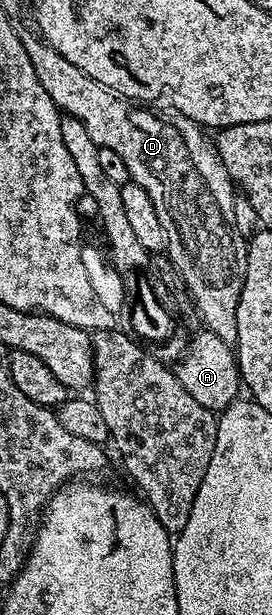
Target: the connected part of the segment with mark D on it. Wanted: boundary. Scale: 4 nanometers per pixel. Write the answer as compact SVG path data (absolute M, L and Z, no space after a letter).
M30 32L22 34L23 46L25 55L29 55L29 63L33 63L33 71L37 71L37 79L41 79L41 87L49 91L53 103L60 111L83 122L93 143L97 143L100 149L117 151L117 155L125 159L131 180L145 187L145 195L149 195L153 211L157 211L157 219L161 219L161 227L167 236L166 256L177 267L181 279L185 279L200 322L207 331L223 339L227 345L234 346L237 339L237 303L247 266L247 241L237 233L234 226L233 203L237 189L225 171L219 154L215 152L212 138L207 138L208 134L193 119L178 115L158 117L151 110L154 108L132 103L126 97L112 93L110 89L97 83L97 79L85 75L81 67L73 67L73 63L69 63L65 55L61 55L43 40L38 32Z

